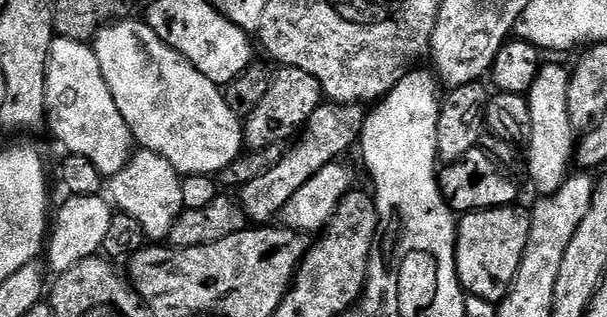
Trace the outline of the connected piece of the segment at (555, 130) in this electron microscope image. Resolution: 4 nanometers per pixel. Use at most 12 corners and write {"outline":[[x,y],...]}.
{"outline":[[547,61],[529,94],[524,150],[537,193],[571,173],[570,70]]}

